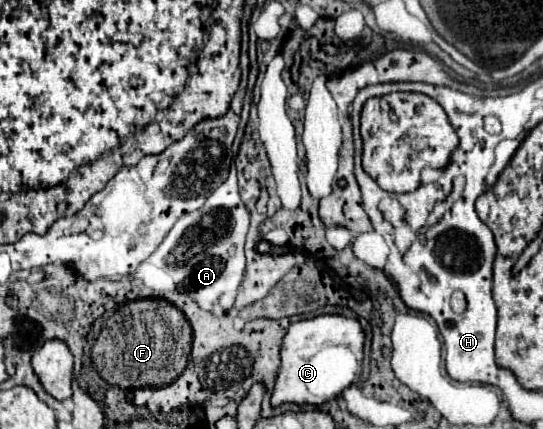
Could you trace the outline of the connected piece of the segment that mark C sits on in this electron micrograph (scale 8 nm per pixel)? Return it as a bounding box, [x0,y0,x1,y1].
[271,314,365,406]

